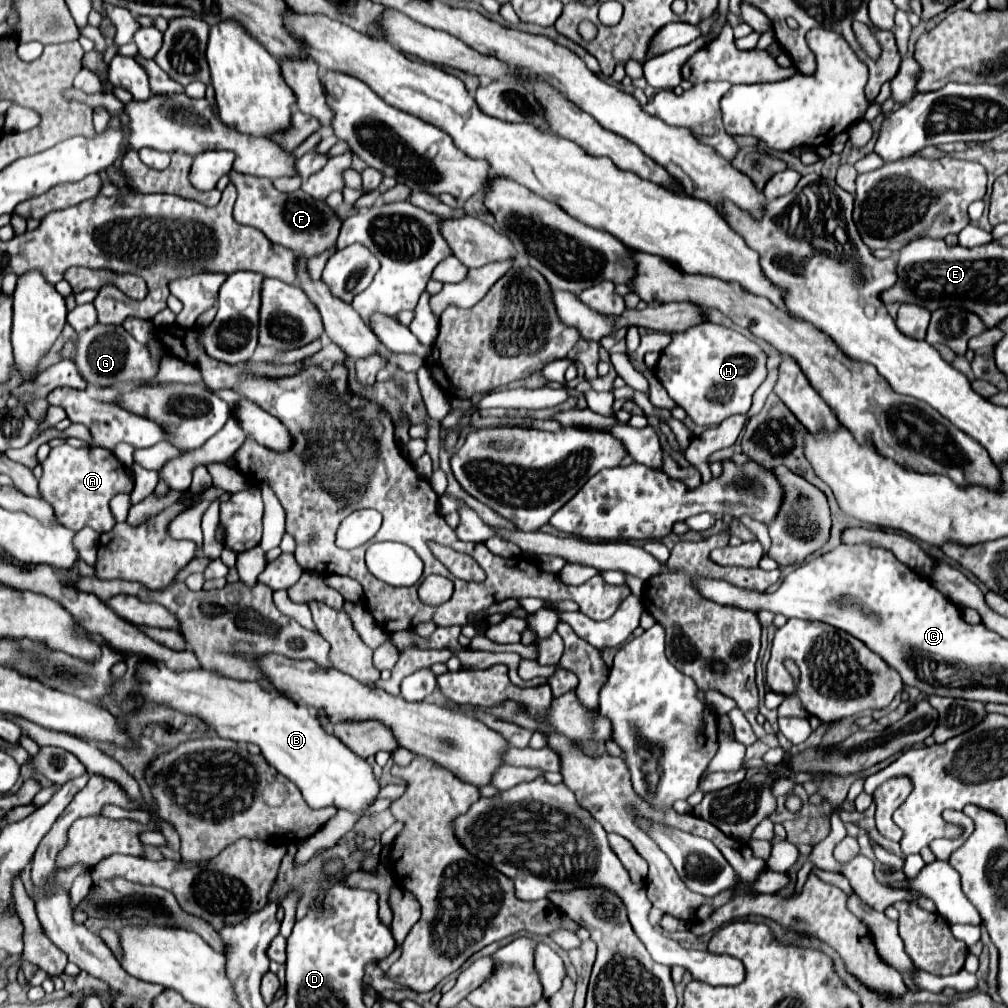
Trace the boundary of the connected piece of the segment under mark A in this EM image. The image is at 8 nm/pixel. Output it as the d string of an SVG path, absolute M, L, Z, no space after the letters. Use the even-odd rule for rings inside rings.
M69 444L51 448L47 460L43 462L43 476L39 482L59 524L71 530L89 526L97 532L109 532L109 528L115 526L109 510L111 498L115 494L129 494L135 488L131 472L115 458L111 450L97 446L73 448Z

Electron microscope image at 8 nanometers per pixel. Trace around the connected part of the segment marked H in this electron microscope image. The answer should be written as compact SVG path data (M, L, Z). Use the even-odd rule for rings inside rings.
M711 322L695 324L685 332L675 332L671 344L661 352L655 366L657 378L667 394L699 426L717 426L727 416L747 414L751 396L767 378L765 352L747 336Z

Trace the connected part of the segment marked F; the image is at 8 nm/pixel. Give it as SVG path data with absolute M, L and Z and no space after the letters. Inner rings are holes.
M229 172L229 178L239 192L235 210L233 210L233 218L239 224L261 230L273 244L285 246L305 260L319 256L327 250L335 250L343 220L327 206L325 200L311 198L303 190L297 190L291 194L279 192L271 184L269 178L245 176L245 174L237 174L237 172Z

